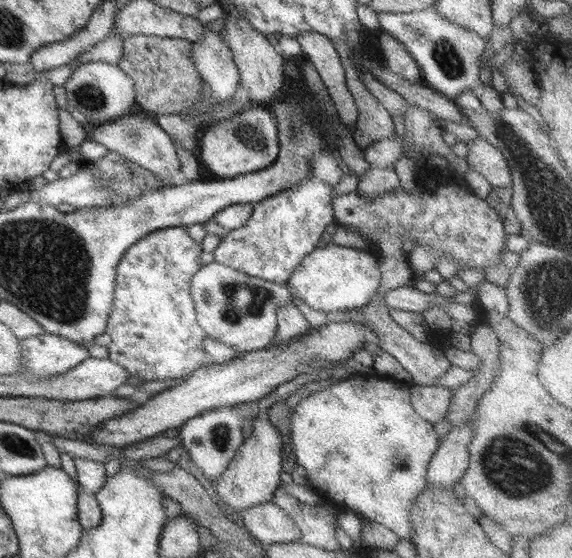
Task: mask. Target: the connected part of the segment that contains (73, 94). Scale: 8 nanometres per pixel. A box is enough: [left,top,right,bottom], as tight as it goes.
[63,61,136,125]

